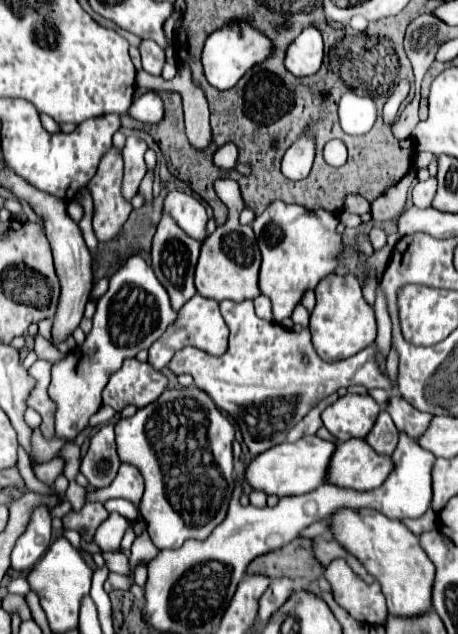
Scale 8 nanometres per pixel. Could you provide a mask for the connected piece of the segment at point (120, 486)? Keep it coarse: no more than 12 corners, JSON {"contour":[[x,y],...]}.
{"contour":[[120,465],[116,479],[90,491],[88,501],[104,503],[122,497],[138,507],[142,475],[132,465]]}

